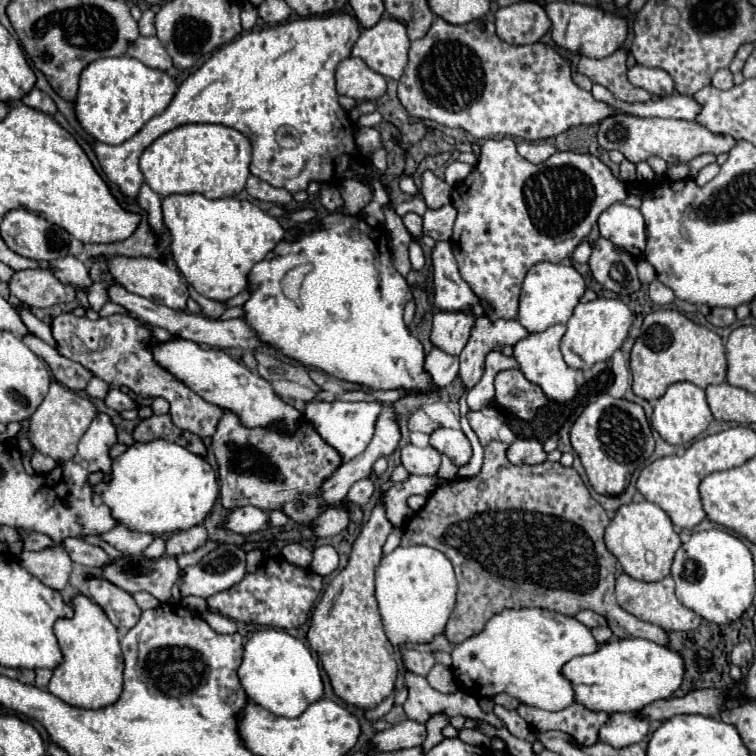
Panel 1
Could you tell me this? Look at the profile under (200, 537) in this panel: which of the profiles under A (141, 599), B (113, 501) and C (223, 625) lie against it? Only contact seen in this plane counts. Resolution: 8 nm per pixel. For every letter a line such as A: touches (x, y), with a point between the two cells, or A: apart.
A: apart
B: touches (184, 529)
C: apart

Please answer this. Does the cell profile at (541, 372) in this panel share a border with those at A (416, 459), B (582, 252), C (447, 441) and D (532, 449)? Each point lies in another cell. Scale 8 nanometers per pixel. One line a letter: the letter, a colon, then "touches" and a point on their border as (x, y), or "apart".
A: apart
B: apart
C: apart
D: apart

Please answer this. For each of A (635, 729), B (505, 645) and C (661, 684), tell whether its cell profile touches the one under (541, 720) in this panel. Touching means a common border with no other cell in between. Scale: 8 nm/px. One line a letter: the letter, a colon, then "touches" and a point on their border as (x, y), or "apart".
A: touches (601, 727)
B: touches (547, 709)
C: touches (591, 709)

